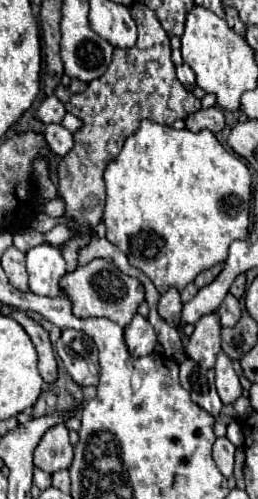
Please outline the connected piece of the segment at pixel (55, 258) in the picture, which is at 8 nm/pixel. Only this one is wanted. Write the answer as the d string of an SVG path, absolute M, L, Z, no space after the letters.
M37 245L27 251L27 273L29 289L35 295L59 297L59 279L67 273L65 259L57 247Z

